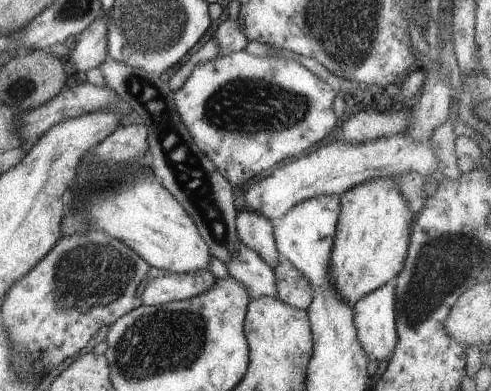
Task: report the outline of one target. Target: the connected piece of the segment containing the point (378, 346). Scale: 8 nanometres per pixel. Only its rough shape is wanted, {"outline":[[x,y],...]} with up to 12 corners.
{"outline":[[391,279],[354,308],[356,337],[369,361],[392,355],[396,284]]}

